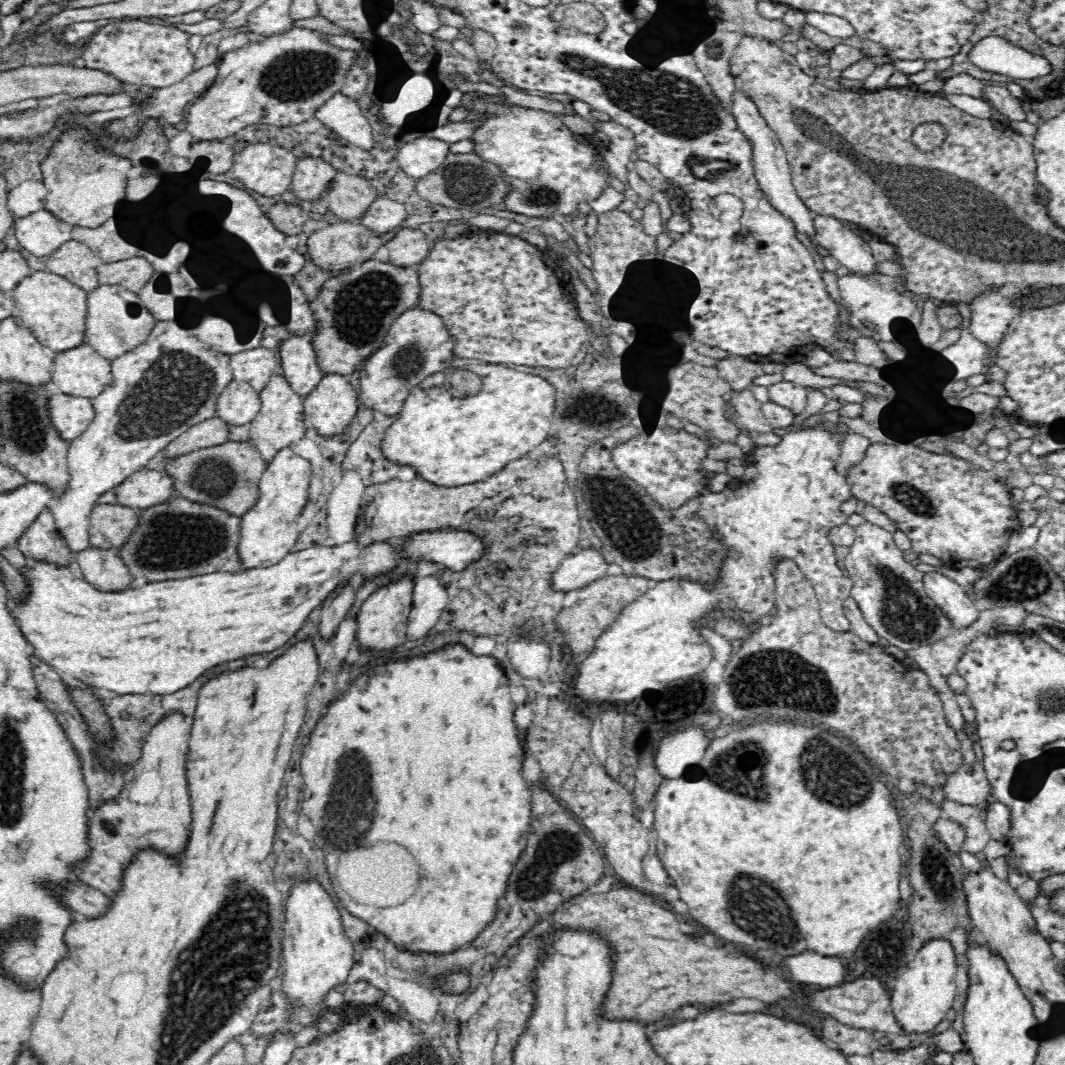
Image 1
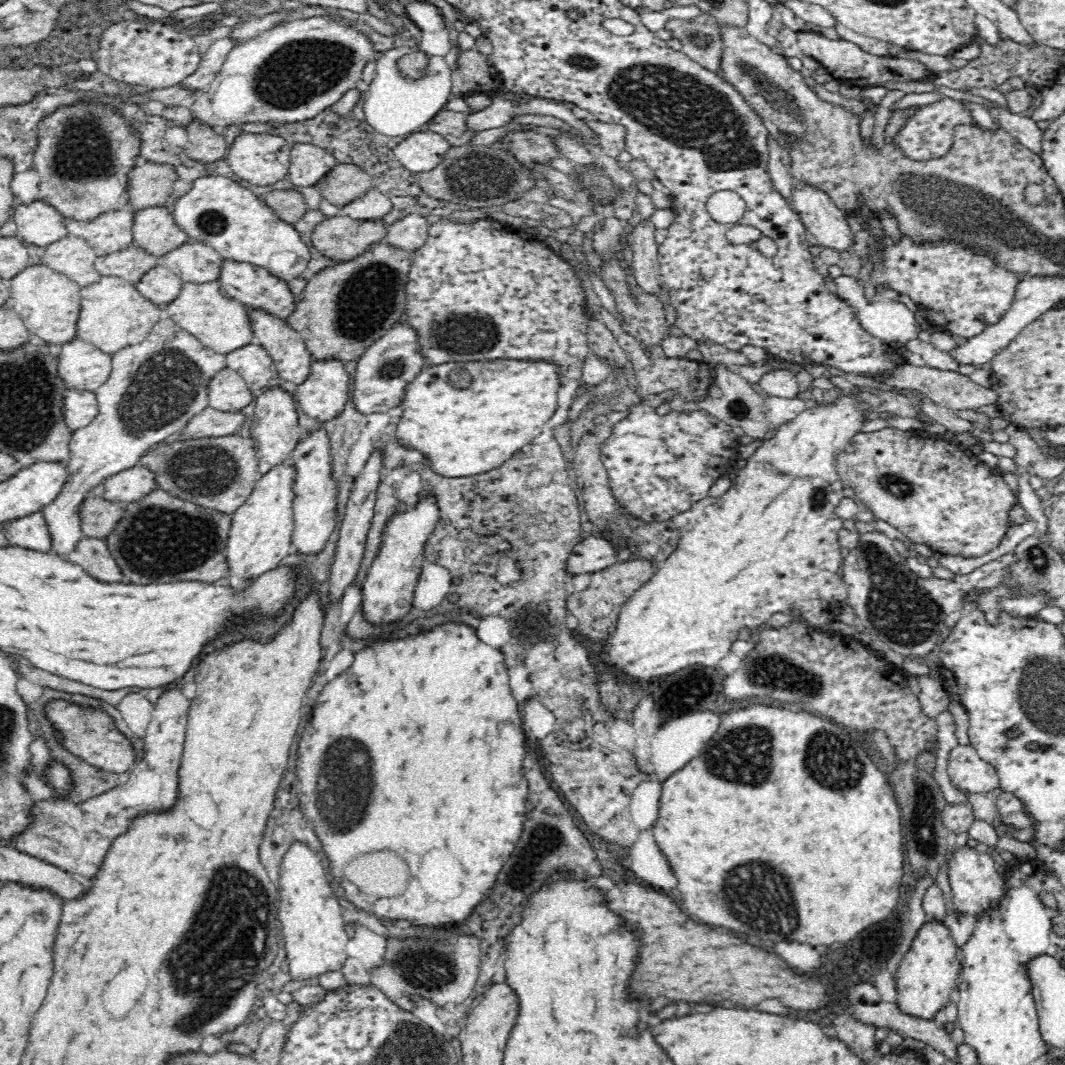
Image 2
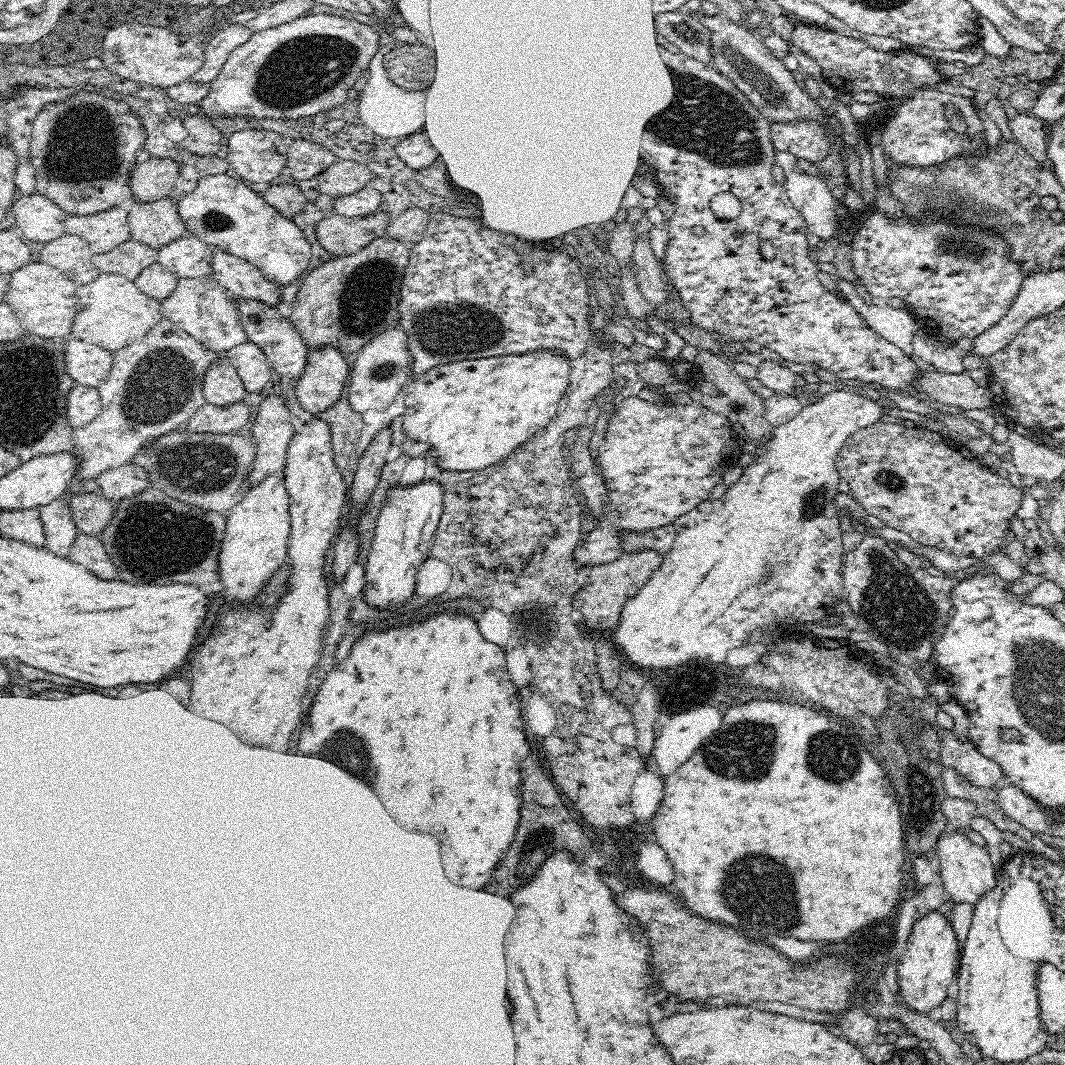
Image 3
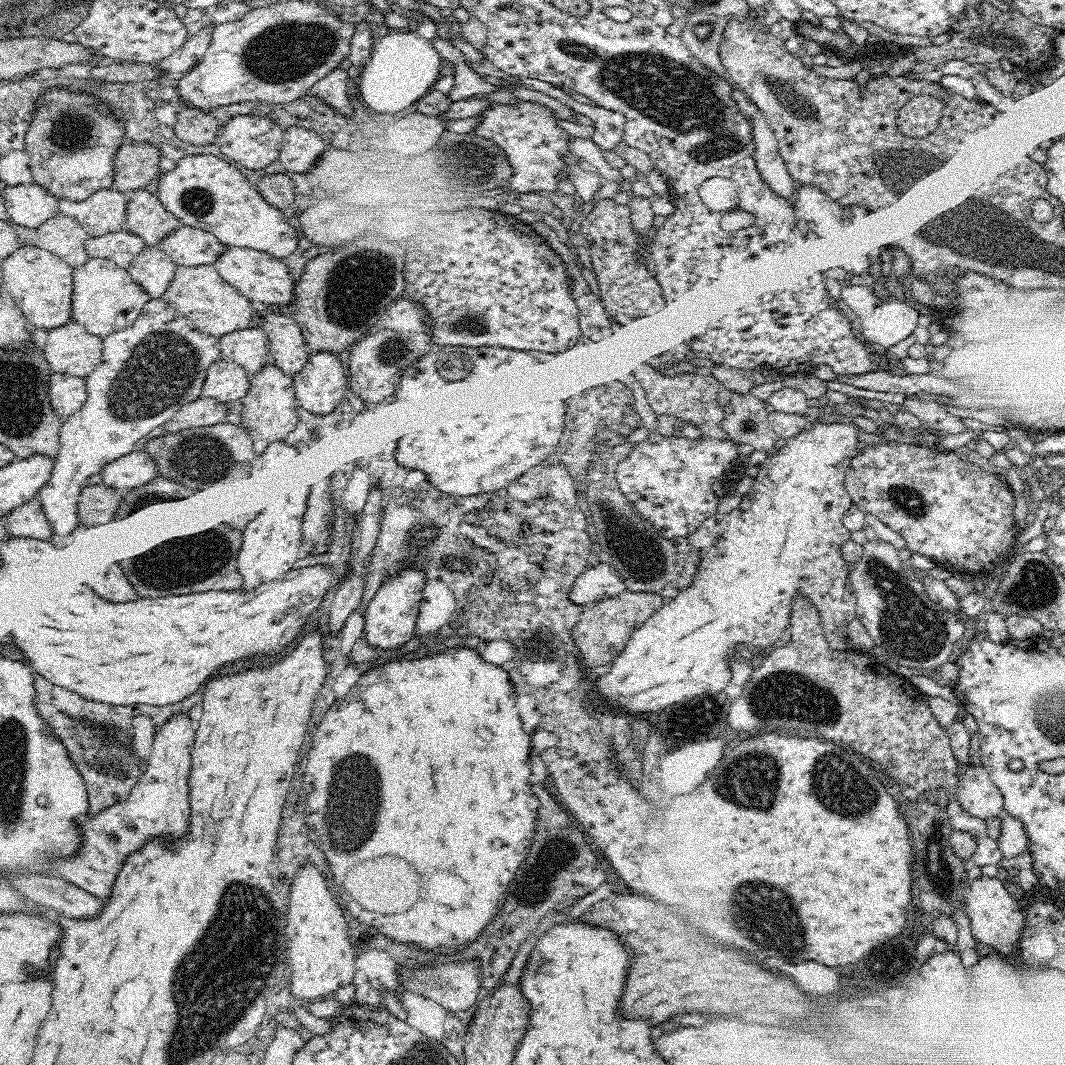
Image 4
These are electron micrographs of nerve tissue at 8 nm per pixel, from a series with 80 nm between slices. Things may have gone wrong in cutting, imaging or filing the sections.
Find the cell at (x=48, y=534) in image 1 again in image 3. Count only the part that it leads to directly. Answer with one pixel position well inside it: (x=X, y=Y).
(x=26, y=526)

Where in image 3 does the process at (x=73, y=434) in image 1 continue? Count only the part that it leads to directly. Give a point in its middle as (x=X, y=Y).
(x=84, y=402)

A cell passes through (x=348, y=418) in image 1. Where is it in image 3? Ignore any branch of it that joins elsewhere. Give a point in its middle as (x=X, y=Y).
(x=318, y=389)

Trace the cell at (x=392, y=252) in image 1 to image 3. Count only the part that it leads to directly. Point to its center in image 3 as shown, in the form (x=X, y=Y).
(x=410, y=227)

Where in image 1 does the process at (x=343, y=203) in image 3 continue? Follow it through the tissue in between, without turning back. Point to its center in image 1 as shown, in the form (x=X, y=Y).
(x=382, y=215)

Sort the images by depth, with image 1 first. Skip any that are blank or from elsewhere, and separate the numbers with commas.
1, 4, 2, 3

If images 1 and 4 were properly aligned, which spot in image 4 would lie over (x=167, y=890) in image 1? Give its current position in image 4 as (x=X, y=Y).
(x=172, y=901)

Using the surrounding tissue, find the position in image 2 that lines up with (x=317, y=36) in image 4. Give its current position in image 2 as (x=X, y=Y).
(x=328, y=58)

